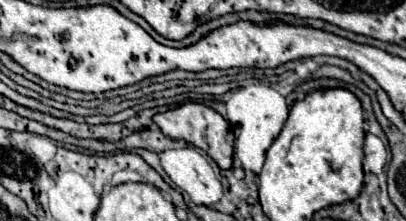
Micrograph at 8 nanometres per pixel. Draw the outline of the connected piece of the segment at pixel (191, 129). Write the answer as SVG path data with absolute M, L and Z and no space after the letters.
M184 103L176 109L168 109L162 113L156 113L152 121L160 127L160 131L170 139L182 139L186 143L192 143L194 147L200 147L206 151L220 169L232 167L232 153L234 153L234 133L230 123L212 107L206 107L202 103Z

